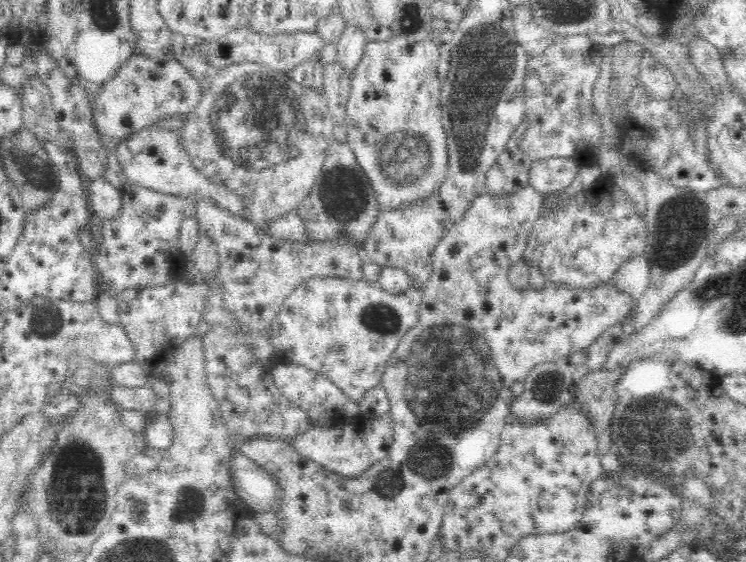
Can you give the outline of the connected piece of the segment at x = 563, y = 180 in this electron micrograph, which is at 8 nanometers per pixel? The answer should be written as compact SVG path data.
M564 157L533 161L528 172L528 182L546 196L565 189L578 174L582 162Z

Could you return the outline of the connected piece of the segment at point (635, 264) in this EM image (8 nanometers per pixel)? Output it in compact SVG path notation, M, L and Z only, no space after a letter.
M630 257L628 262L622 264L613 276L615 285L638 301L651 285L651 270L648 257Z

